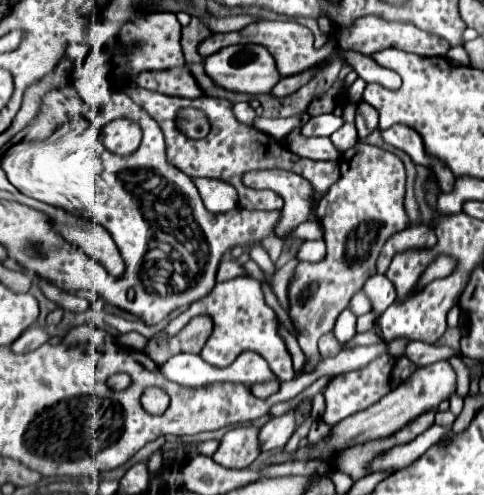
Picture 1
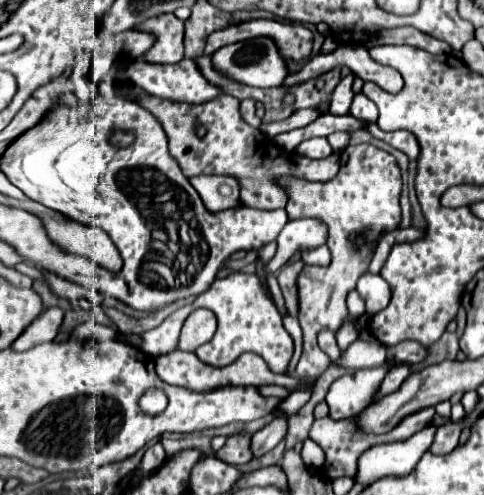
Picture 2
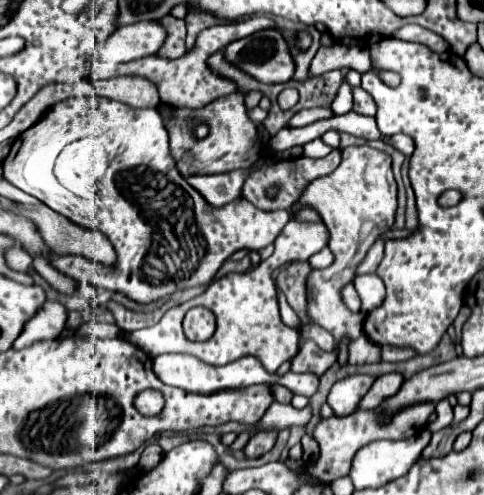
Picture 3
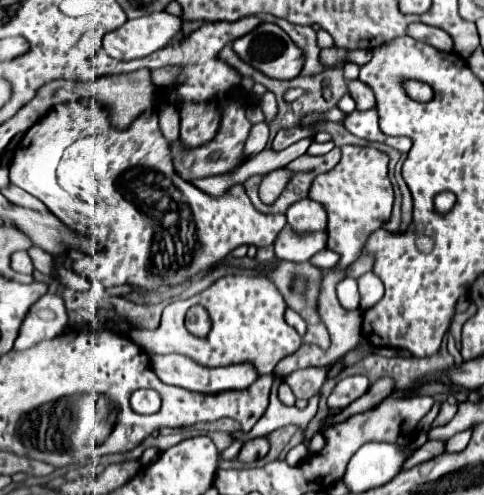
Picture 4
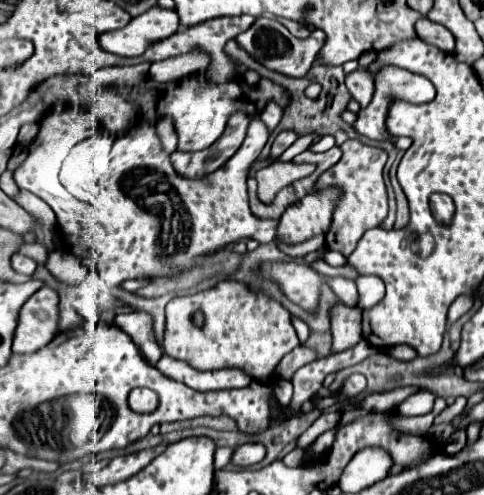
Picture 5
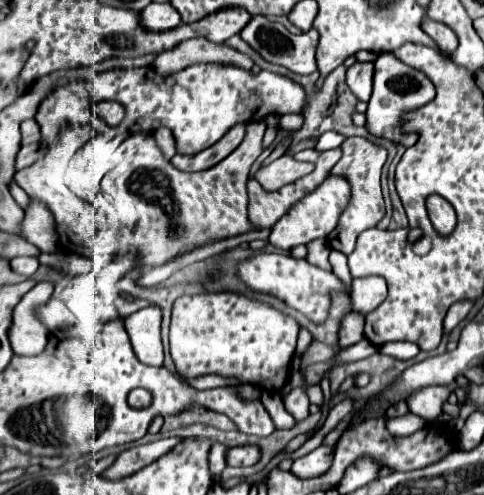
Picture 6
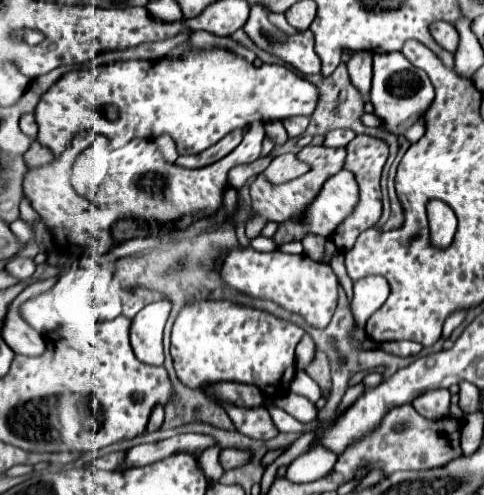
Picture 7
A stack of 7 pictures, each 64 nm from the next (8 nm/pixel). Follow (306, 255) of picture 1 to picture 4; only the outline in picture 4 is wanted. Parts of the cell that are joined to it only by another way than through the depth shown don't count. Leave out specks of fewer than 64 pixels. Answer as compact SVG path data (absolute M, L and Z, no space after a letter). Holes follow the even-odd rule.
M324 248L324 250L316 252L309 261L312 262L316 268L334 268L334 266L338 264L338 258L340 258L340 256L336 256L336 252Z

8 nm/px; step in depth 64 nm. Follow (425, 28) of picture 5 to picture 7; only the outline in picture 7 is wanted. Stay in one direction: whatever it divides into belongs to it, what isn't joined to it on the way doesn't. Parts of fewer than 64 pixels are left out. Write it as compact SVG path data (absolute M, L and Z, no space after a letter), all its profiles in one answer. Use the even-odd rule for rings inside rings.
M436 22L430 26L430 34L434 36L434 40L448 52L456 52L460 36L458 30L452 22Z

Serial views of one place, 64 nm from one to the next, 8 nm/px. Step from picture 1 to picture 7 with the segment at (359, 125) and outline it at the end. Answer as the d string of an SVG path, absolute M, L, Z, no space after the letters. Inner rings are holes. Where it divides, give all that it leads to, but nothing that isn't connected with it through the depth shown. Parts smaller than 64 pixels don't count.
M356 50L350 54L348 60L348 72L350 80L360 92L370 92L370 80L372 80L372 54L366 50Z

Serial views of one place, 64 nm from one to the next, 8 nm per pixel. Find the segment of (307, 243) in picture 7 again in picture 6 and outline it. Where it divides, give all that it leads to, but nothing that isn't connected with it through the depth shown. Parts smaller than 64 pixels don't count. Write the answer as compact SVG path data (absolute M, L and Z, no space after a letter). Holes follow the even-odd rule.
M312 240L306 244L308 248L308 262L310 264L318 264L320 268L328 268L330 270L330 262L328 262L328 244L326 240Z

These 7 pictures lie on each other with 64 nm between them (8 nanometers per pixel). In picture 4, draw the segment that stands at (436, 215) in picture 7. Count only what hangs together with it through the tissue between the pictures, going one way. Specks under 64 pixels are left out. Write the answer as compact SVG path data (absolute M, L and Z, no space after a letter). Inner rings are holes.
M444 192L444 194L438 194L434 198L434 206L436 206L436 212L444 214L444 212L450 212L450 208L454 206L456 202L456 196L452 196L452 192Z

